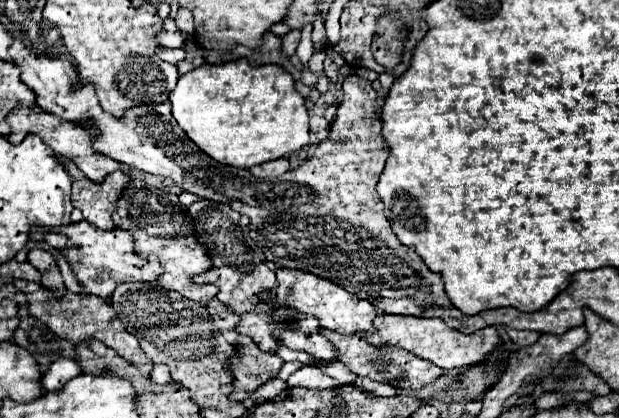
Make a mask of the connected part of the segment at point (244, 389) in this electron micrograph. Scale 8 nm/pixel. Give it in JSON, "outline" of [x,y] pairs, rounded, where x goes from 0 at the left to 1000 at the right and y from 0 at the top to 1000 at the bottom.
{"outline":[[[396,816],[383,835],[383,911],[376,921],[376,959],[393,959],[409,945],[422,921],[428,921],[435,907],[444,907],[460,873],[457,859],[447,849],[422,840],[412,821]]]}

